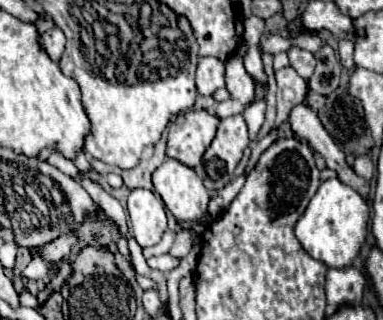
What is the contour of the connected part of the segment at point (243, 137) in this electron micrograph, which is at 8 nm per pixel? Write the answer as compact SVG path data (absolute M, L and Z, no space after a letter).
M232 115L220 121L218 133L204 153L204 169L214 183L214 189L220 189L234 179L234 169L248 143L248 127L242 115Z

